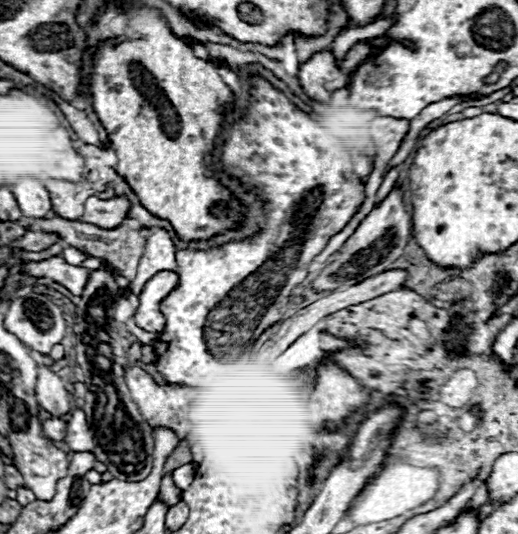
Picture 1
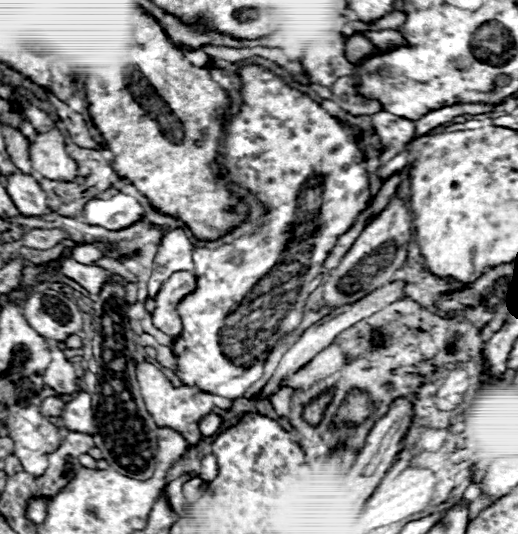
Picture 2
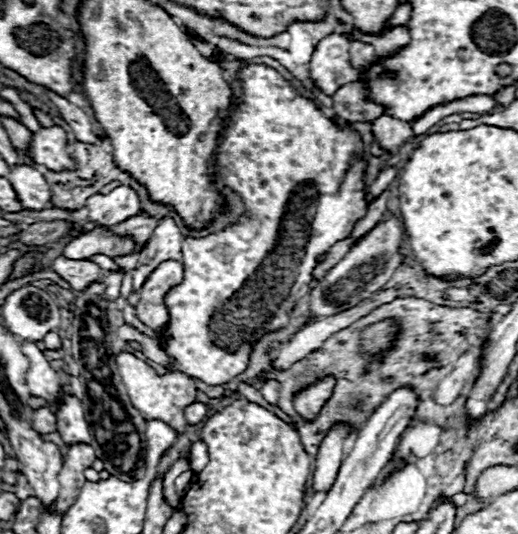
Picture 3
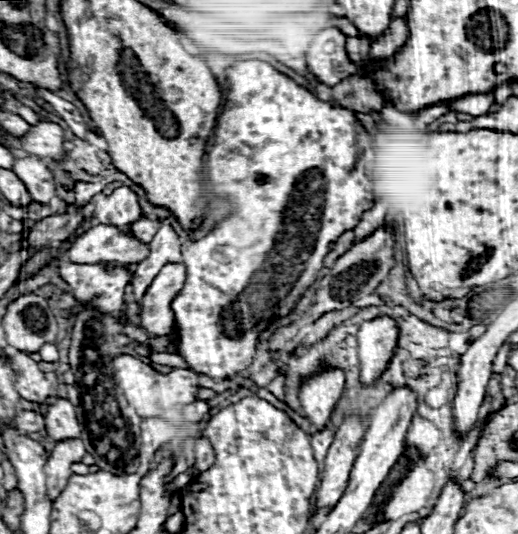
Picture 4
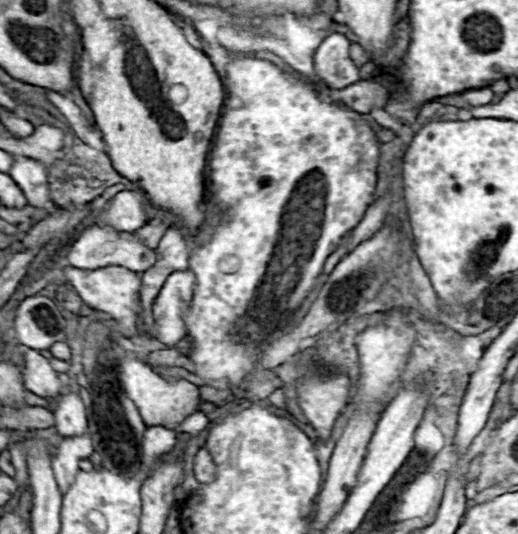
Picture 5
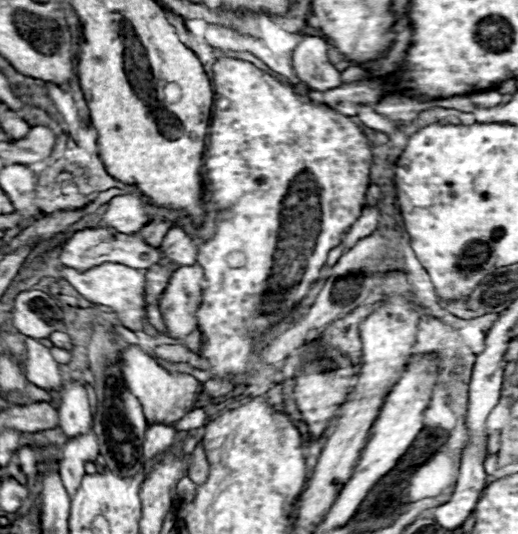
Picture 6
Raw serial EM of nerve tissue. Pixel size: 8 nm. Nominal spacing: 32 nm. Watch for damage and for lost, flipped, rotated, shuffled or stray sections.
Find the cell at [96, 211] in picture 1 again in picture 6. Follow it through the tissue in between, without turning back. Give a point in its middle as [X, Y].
[127, 213]

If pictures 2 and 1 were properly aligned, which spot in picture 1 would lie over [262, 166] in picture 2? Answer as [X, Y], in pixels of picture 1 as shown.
[258, 171]

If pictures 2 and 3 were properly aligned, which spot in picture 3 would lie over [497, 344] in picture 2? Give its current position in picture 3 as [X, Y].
[508, 327]

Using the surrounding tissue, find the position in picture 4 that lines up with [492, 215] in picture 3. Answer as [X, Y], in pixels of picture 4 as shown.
[486, 228]

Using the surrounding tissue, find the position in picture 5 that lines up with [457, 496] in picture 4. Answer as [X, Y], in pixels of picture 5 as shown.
[457, 505]

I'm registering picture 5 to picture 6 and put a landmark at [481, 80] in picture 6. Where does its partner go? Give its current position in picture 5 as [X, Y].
[472, 78]

